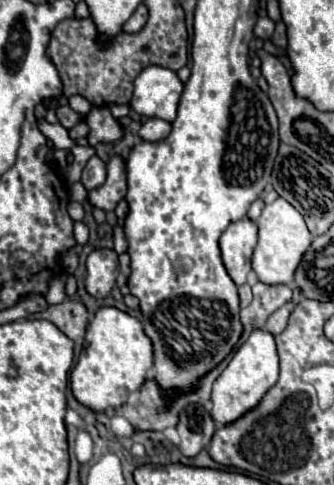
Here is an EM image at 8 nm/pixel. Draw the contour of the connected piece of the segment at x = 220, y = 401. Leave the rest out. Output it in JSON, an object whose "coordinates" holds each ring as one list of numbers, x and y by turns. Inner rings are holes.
{"coordinates":[[254,330,248,338,248,342,232,354,230,364,226,370,220,374,220,378,214,382,212,390,212,412,210,416,220,424,228,426,240,420,244,414,254,410,264,394,278,382,278,354,276,354,276,344,274,336,268,334,266,330]]}

